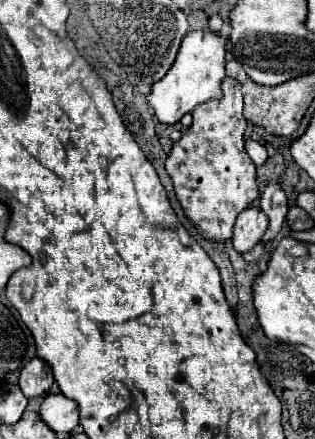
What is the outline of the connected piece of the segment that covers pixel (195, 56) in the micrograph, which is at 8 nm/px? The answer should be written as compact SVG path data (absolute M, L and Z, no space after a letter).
M209 28L193 30L183 38L177 60L171 66L169 74L165 74L161 82L153 84L147 102L161 124L175 124L181 120L183 114L191 112L197 104L203 104L211 98L219 98L223 78L225 78L225 38L213 34Z

